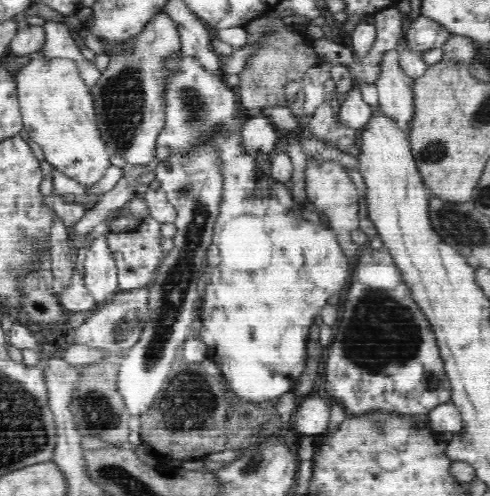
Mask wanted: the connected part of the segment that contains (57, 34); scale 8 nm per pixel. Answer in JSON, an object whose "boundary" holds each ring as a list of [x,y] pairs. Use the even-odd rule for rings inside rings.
{"boundary":[[[49,17],[43,25],[46,32],[44,47],[41,51],[49,58],[72,59],[80,65],[80,75],[86,85],[90,85],[90,60],[82,56],[76,42],[70,36],[69,27],[64,22],[54,22]]]}

